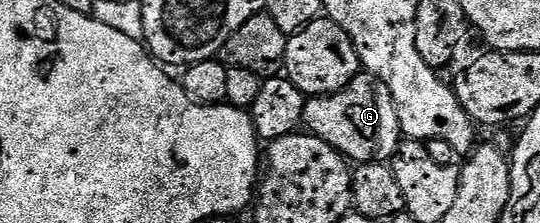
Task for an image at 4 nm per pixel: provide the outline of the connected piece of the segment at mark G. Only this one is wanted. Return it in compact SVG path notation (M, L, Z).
M359 71L346 89L326 97L309 98L304 107L303 126L314 136L324 139L343 157L354 163L389 162L403 140L400 119L392 91L376 76Z

